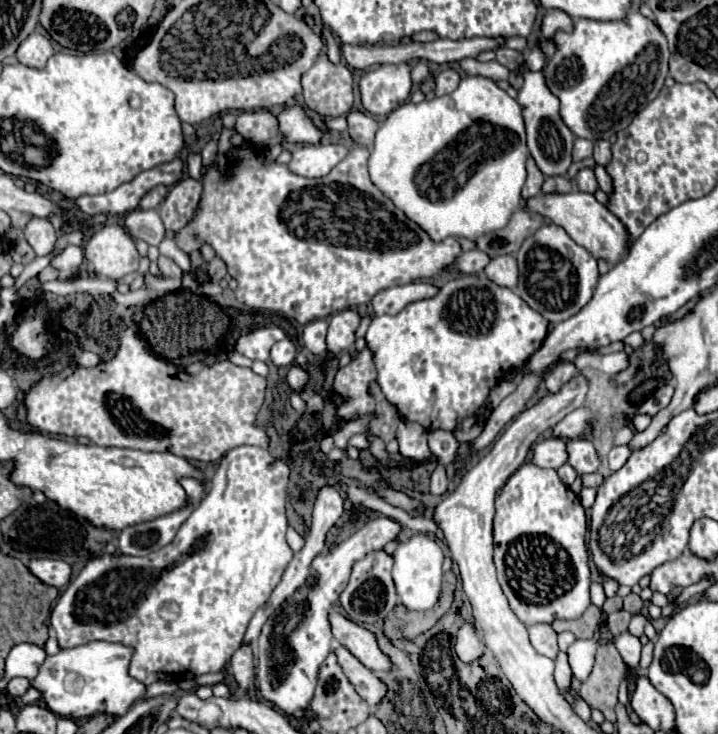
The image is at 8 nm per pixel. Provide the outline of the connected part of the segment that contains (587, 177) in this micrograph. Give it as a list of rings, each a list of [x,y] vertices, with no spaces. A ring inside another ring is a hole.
[[[583,168],[577,176],[575,176],[575,184],[581,192],[589,192],[589,194],[595,194],[597,192],[597,178],[593,174],[591,168]]]

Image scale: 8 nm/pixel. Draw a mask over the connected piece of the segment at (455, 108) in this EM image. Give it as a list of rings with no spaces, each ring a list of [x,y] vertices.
[[[465,76],[459,84],[459,88],[447,96],[435,96],[431,100],[423,100],[419,104],[413,104],[413,102],[405,102],[401,104],[399,108],[395,108],[387,118],[385,122],[379,126],[377,134],[375,134],[375,148],[369,156],[369,176],[371,176],[371,182],[399,208],[403,210],[403,214],[413,220],[415,224],[419,224],[433,242],[443,242],[445,238],[449,236],[455,236],[455,238],[479,238],[487,232],[493,232],[493,230],[499,230],[503,228],[511,214],[521,208],[521,188],[525,184],[525,162],[529,158],[529,152],[527,152],[527,146],[525,146],[525,126],[523,126],[523,116],[521,116],[521,108],[519,104],[507,96],[505,90],[497,88],[497,84],[489,78],[483,78],[483,76]]]

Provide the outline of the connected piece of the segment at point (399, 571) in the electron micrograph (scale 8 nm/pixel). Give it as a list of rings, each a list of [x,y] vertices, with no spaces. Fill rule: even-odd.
[[[415,534],[407,542],[399,544],[399,548],[393,554],[393,582],[401,598],[401,604],[407,610],[423,612],[437,604],[441,592],[441,576],[443,576],[441,564],[443,564],[443,550],[435,540],[423,534]]]

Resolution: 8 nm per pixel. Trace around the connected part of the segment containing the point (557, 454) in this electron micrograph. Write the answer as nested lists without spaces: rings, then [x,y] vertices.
[[[541,440],[533,446],[531,462],[539,468],[559,468],[567,462],[565,440]]]

